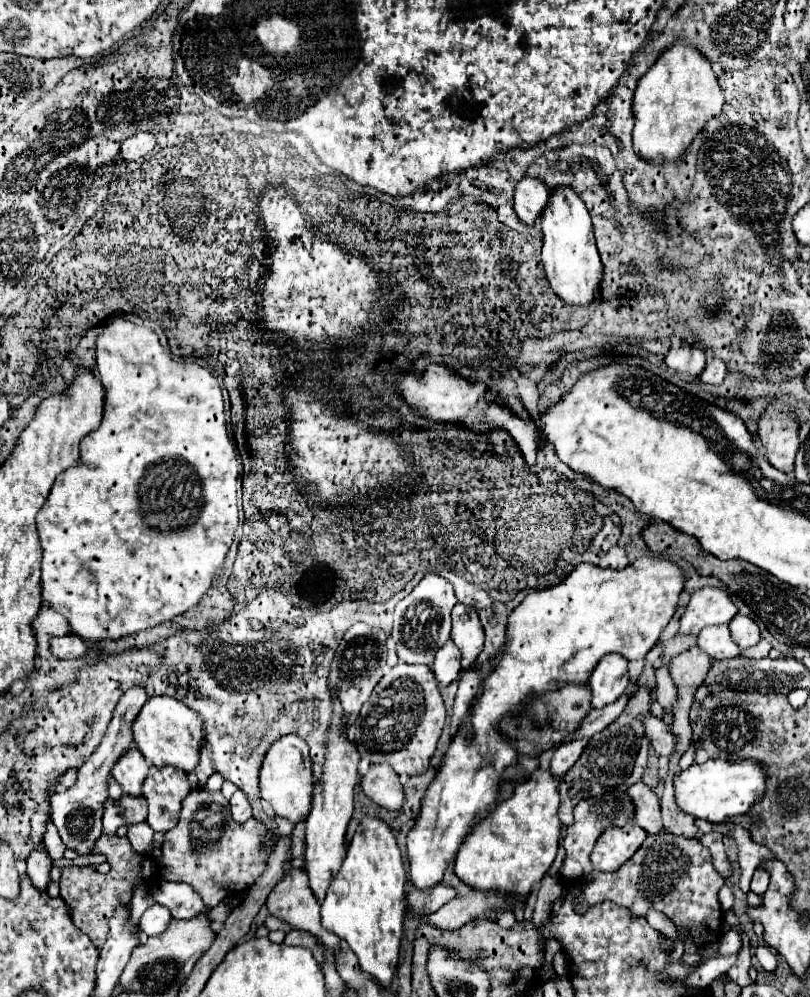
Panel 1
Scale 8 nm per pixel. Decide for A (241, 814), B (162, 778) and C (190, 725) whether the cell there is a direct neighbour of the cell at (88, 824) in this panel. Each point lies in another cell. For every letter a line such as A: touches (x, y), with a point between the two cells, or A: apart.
A: apart
B: apart
C: touches (133, 722)

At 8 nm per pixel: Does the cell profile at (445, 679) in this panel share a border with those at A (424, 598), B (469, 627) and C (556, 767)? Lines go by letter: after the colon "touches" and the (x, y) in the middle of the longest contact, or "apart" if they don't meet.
A: touches (438, 649)
B: touches (459, 651)
C: apart

